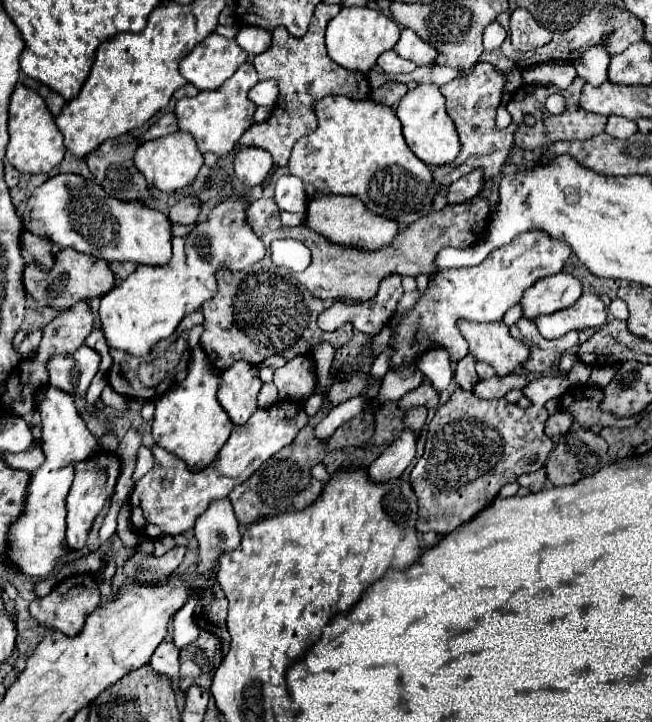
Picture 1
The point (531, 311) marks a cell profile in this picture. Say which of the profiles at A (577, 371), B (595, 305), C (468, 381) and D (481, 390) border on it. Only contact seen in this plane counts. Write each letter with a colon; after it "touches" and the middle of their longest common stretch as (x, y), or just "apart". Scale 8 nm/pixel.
A: apart
B: touches (561, 309)
C: apart
D: apart

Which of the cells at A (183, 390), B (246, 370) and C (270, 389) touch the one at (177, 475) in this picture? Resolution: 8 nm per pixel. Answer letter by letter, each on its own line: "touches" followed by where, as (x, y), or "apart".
A: touches (185, 463)
B: touches (248, 420)
C: touches (269, 405)

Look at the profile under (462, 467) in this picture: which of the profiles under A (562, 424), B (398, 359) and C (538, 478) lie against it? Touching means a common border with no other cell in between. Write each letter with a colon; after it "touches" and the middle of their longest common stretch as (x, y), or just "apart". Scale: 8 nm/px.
A: touches (544, 428)
B: apart
C: touches (529, 472)

